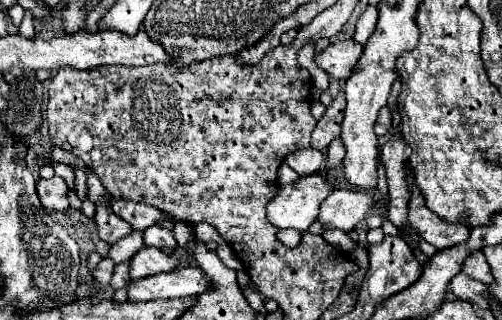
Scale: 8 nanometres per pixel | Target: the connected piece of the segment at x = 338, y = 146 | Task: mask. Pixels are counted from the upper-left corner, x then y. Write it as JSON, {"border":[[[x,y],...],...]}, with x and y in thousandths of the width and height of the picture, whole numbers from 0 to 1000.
{"border":[[[669,428],[661,434],[661,447],[653,453],[653,522],[673,516],[673,503],[681,503],[687,488],[687,463],[681,450],[681,434]]]}

